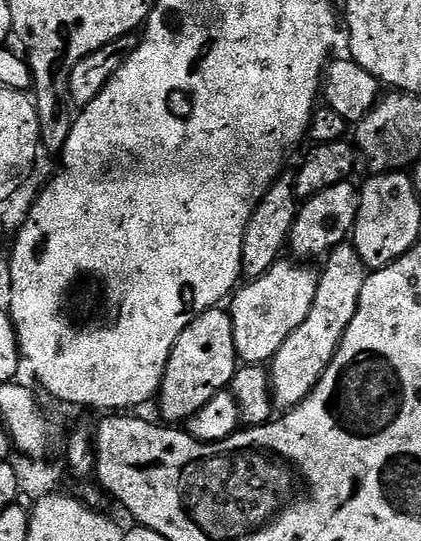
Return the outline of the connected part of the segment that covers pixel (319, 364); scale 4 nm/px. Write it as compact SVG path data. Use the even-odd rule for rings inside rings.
M353 243L337 244L325 257L324 263L326 265L320 268L316 302L312 302L308 318L304 318L304 322L300 322L300 326L288 336L288 342L280 346L268 368L274 402L282 410L295 408L318 385L352 318L356 318L356 306L360 306L360 290L364 290L368 269Z

